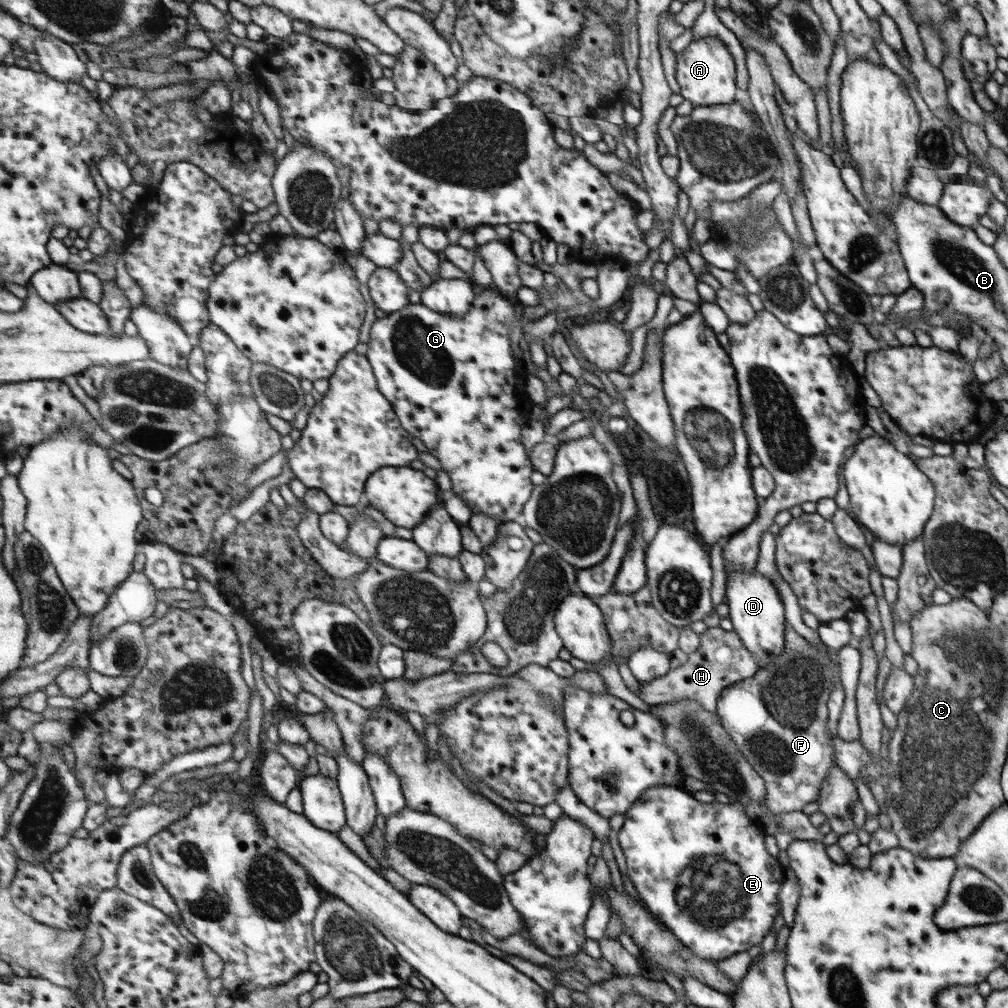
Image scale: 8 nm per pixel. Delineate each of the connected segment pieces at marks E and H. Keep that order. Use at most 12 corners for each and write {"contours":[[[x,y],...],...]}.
{"contours":[[[656,784],[617,834],[700,959],[761,943],[783,870],[745,805]],[[707,627],[687,661],[634,694],[648,706],[688,698],[716,714],[725,689],[755,675],[736,633]]]}

